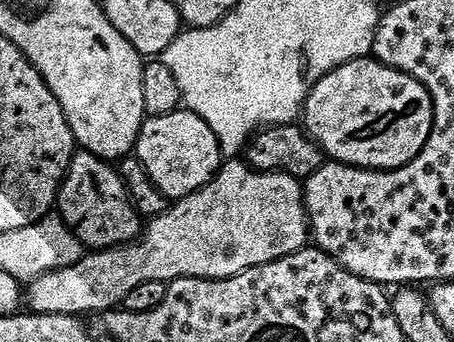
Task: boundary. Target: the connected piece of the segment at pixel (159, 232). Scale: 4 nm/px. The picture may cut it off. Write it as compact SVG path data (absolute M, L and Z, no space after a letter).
M243 159L224 160L215 178L196 193L180 197L159 217L146 222L141 236L130 245L88 252L77 263L64 269L49 271L33 279L25 289L25 305L30 312L41 315L69 315L82 318L83 313L102 315L122 306L125 295L141 283L173 282L179 277L225 279L246 269L261 267L277 259L285 259L308 248L309 222L307 205L303 202L304 182L284 173L263 173L252 169Z

